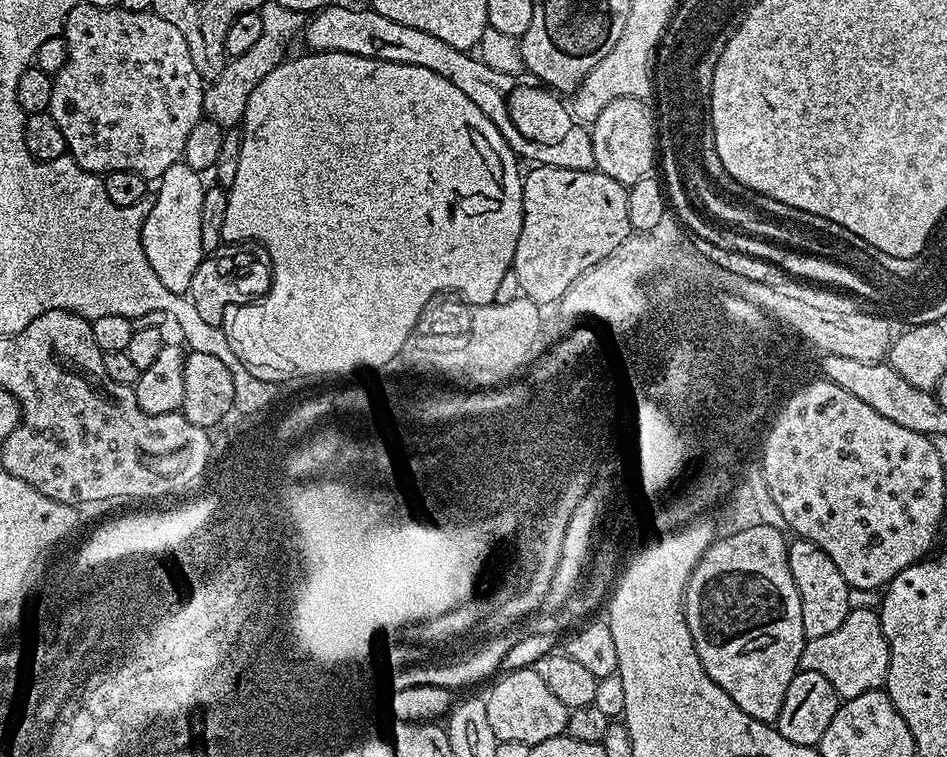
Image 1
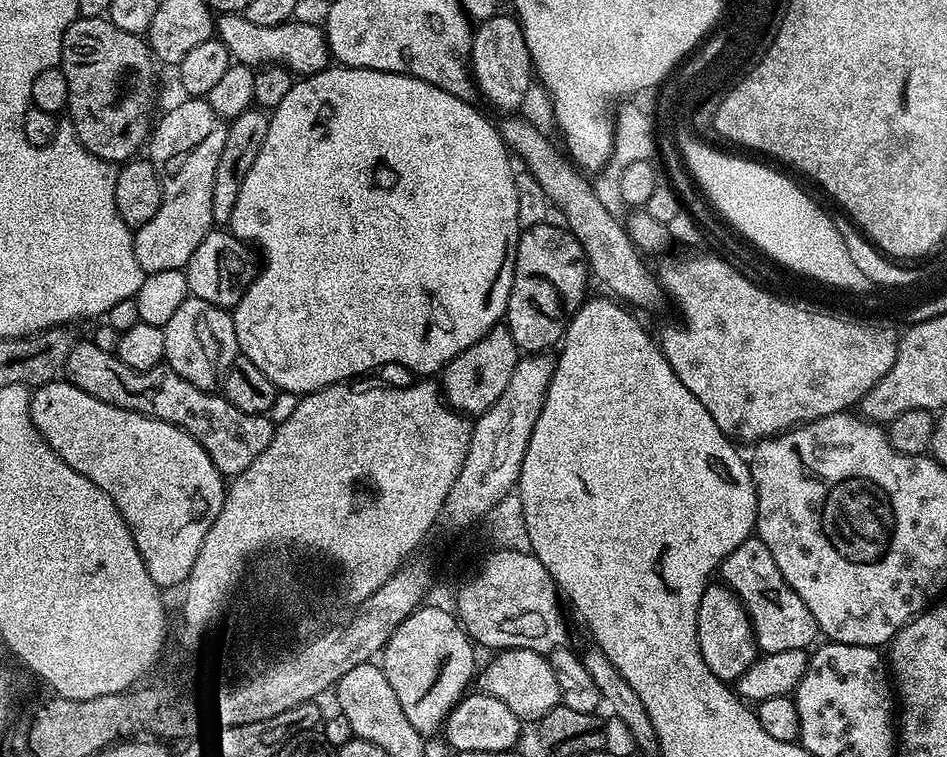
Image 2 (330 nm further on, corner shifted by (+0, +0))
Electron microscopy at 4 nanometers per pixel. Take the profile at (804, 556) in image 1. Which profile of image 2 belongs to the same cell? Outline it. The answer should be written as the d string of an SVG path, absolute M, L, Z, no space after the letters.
M750 538L742 542L742 546L734 549L721 562L718 576L744 603L752 623L752 633L756 636L757 649L761 653L799 648L808 650L817 643L818 629L814 622L814 614L810 614L810 610L806 610L806 602L802 602L802 598L798 598L798 594L790 590L766 542L762 542L759 538Z

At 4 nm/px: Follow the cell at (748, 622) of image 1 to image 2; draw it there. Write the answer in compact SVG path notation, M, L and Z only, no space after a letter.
M723 582L709 583L698 606L698 646L710 670L722 681L735 682L755 662L758 649L756 636L744 603Z

